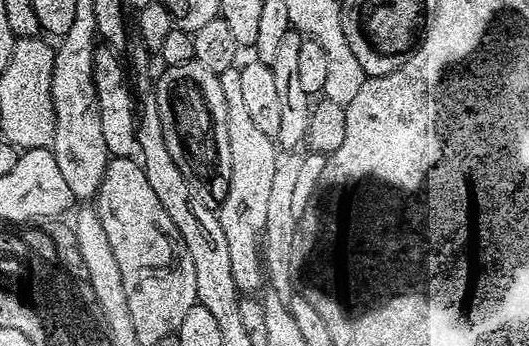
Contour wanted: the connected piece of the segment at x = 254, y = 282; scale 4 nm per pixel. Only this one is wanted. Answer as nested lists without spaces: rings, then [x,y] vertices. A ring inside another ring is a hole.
[[[235,66],[218,73],[218,81],[224,90],[226,103],[226,121],[228,122],[228,154],[232,157],[232,178],[228,182],[228,194],[222,204],[217,205],[218,221],[224,230],[224,239],[228,242],[229,260],[232,261],[232,282],[236,282],[239,293],[254,294],[264,284],[264,263],[262,261],[262,231],[268,210],[268,198],[272,187],[272,178],[276,175],[276,166],[280,159],[280,149],[275,137],[263,134],[248,114],[240,82],[241,67]]]

